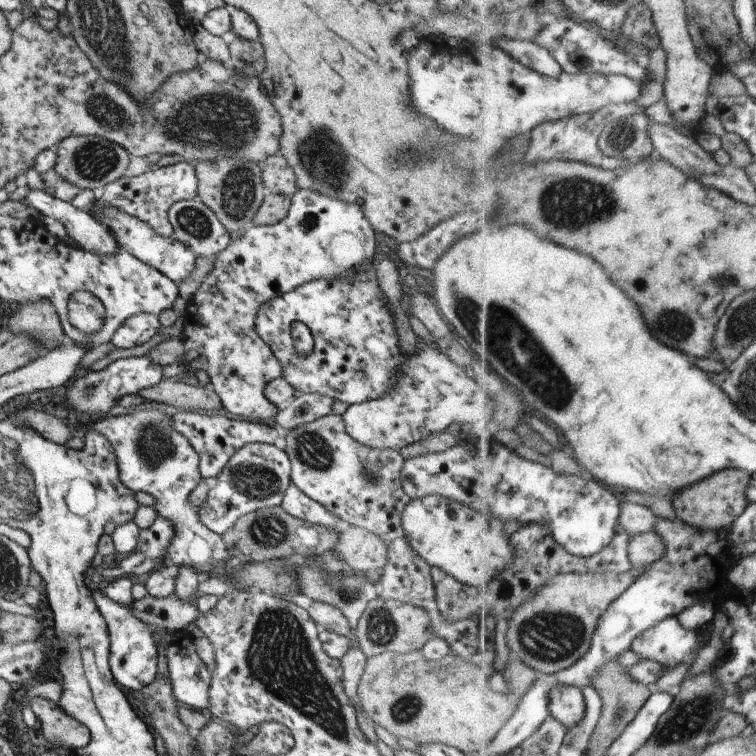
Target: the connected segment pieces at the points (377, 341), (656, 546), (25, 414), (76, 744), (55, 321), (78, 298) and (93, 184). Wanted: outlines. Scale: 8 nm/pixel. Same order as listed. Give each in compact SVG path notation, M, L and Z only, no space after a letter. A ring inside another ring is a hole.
M371 263L368 266L369 268L361 273L354 270L346 278L336 278L332 282L320 279L300 285L290 292L278 295L263 305L257 313L255 320L257 335L277 356L283 368L281 376L295 388L297 394L318 393L353 405L384 396L398 380L397 374L403 360L403 351L398 346L392 312L375 275L375 264ZM294 322L308 325L313 334L313 349L304 358L300 358L292 346L290 328Z
M654 530L633 536L629 549L634 568L643 571L663 557L665 542Z
M25 408L8 416L16 425L27 425L40 433L46 440L65 445L72 438L70 430L64 422L48 412Z
M35 696L31 707L38 717L42 738L48 740L52 749L69 749L70 752L85 747L91 739L91 732L85 724L79 723L67 712L61 711L58 703Z
M48 299L22 303L7 320L13 333L28 333L46 352L66 339L56 307Z
M76 291L69 298L67 306L70 322L85 333L93 333L101 329L105 319L104 305L88 291Z
M96 135L69 136L61 140L56 146L57 163L53 168L62 179L79 186L81 190L100 192L108 183L118 180L120 177L132 172L132 165L128 159L128 151L119 144Z

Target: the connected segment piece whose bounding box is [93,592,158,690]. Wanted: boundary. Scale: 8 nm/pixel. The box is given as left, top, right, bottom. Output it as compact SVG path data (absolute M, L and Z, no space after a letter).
M103 592L93 594L99 611L105 618L109 634L109 667L114 680L130 690L142 690L156 677L158 649L152 628L132 614L129 607L120 606L111 601Z

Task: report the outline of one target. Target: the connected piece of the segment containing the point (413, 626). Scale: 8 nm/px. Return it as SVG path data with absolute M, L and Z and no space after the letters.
M376 596L360 615L360 620L352 636L355 644L370 658L385 652L406 654L418 651L435 636L435 632L427 610L415 604Z

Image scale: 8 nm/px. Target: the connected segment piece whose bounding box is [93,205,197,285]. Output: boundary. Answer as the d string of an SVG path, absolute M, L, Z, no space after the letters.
M100 205L93 216L112 232L120 247L124 247L132 256L144 264L151 265L158 272L165 274L177 285L188 278L190 272L194 270L197 256L191 251L191 248L182 245L179 240L173 237L163 237L156 234L156 231L149 224L130 216L127 212L112 205Z

